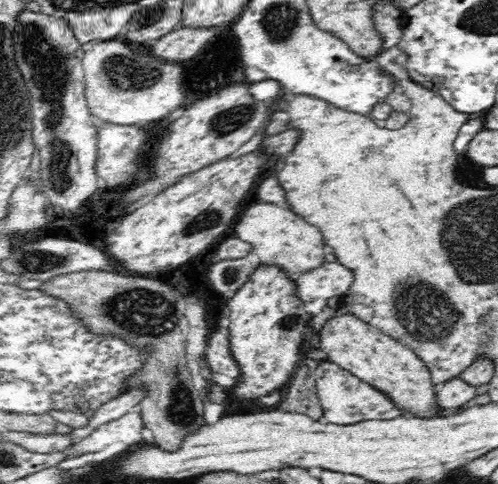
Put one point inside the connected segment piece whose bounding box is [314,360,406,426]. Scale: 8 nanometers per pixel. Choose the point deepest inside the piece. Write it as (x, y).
(345, 400)

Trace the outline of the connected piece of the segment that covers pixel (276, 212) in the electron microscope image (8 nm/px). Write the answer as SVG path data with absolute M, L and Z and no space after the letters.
M253 200L247 204L247 208L233 227L233 236L251 244L250 253L258 255L260 265L276 265L286 273L296 276L302 272L310 272L325 263L326 244L322 242L320 230L281 205Z

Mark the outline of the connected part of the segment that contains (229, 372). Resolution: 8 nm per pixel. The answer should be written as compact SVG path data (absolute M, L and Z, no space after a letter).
M215 328L211 330L208 334L208 347L205 348L204 358L211 371L222 373L238 382L241 371L230 351L228 328L224 331Z

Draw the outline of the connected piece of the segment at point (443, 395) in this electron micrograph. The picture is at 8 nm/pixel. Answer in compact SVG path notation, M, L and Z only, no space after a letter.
M456 377L435 388L436 397L440 409L445 414L458 412L462 406L476 397L476 388L460 377Z

